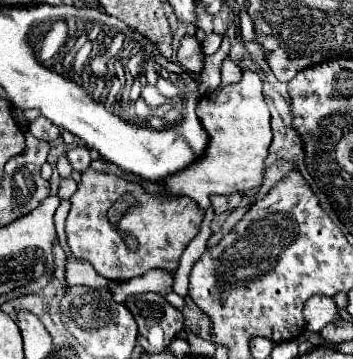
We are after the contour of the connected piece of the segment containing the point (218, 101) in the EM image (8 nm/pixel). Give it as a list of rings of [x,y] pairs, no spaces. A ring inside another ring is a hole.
[[[243,69],[243,77],[237,85],[229,85],[209,95],[203,95],[197,105],[197,115],[205,131],[209,133],[209,141],[211,141],[209,151],[205,153],[205,159],[197,163],[197,167],[191,167],[189,171],[181,171],[181,175],[173,175],[173,179],[165,181],[169,195],[187,195],[195,199],[199,207],[205,209],[200,231],[181,255],[181,263],[175,271],[173,291],[179,293],[181,297],[187,295],[191,267],[205,253],[207,249],[205,243],[211,236],[210,225],[215,214],[209,197],[213,193],[215,195],[231,195],[239,191],[245,193],[259,187],[265,181],[265,159],[269,155],[273,133],[271,133],[269,109],[265,105],[261,87],[263,87],[261,77],[249,69]]]

